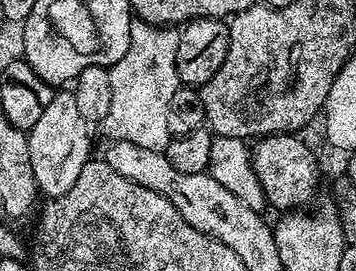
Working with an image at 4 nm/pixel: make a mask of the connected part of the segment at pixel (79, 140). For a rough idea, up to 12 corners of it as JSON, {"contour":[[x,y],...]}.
{"contour":[[71,90],[55,92],[27,132],[34,179],[50,199],[92,153]]}

